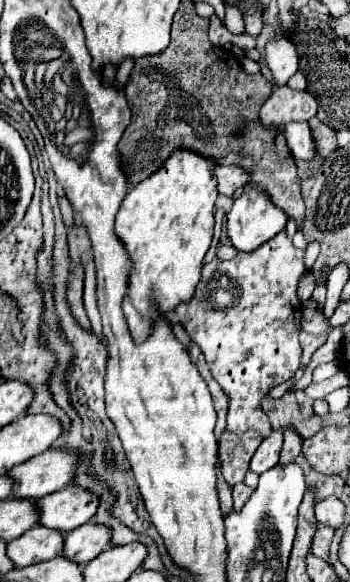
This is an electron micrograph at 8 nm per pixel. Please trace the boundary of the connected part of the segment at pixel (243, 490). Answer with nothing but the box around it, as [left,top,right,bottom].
[232,485,252,509]

